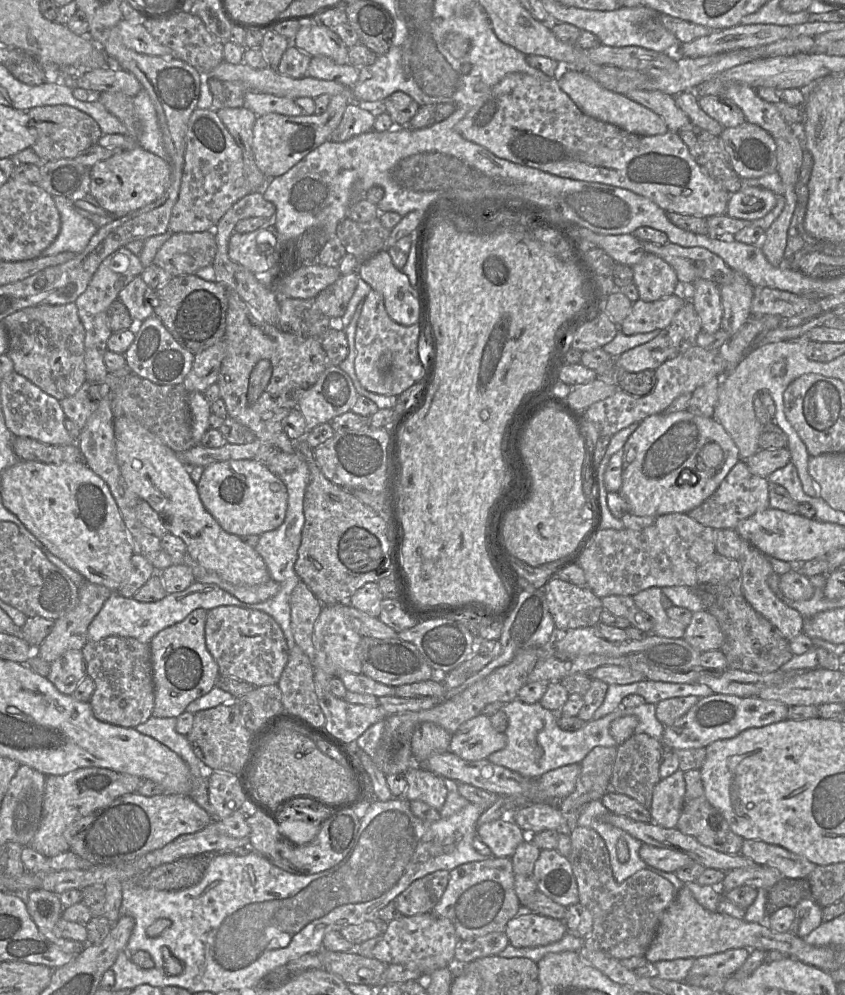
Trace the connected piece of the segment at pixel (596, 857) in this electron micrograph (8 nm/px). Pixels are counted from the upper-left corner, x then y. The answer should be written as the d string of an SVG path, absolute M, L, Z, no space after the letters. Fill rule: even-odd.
M576 826L569 835L571 851L567 858L578 884L579 902L593 916L593 928L585 939L585 948L601 951L618 960L645 956L661 915L675 900L678 890L670 881L648 869L639 870L623 882L617 882L605 842L595 830Z

